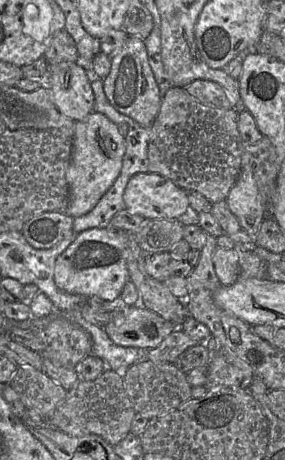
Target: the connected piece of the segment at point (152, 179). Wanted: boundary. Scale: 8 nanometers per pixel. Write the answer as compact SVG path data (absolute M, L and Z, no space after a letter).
M135 174L129 180L123 198L130 213L146 220L181 220L189 215L186 191L158 174Z

